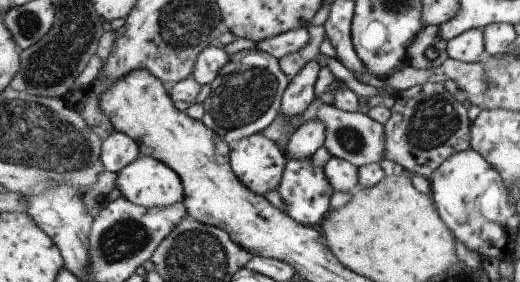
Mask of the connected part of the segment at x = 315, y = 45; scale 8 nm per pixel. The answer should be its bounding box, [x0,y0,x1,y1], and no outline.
[280,25,325,78]

